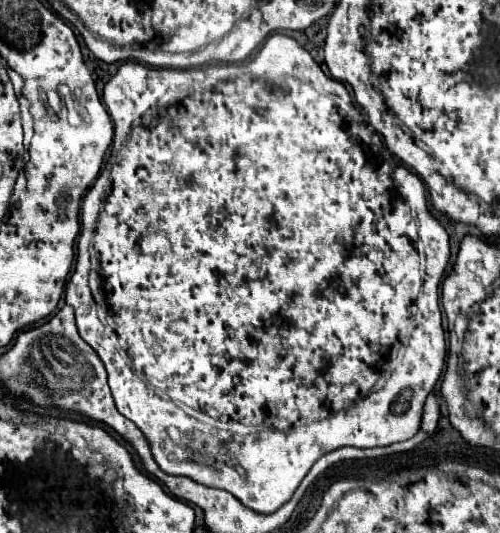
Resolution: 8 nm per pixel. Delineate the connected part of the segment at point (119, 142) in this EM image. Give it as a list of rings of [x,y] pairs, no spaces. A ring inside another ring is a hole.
[[[274,33],[256,57],[246,63],[174,69],[125,61],[106,83],[102,99],[114,121],[114,143],[98,181],[82,201],[78,259],[76,271],[66,285],[66,303],[74,307],[80,337],[98,353],[108,371],[108,383],[118,411],[146,435],[160,469],[224,489],[236,495],[246,507],[268,515],[288,503],[310,467],[324,453],[340,447],[386,447],[414,437],[422,425],[424,401],[444,367],[446,339],[438,297],[442,277],[450,263],[450,243],[446,229],[428,213],[424,183],[404,169],[386,145],[382,145],[380,137],[366,127],[348,89],[328,77],[296,39]],[[302,415],[314,423],[292,427]],[[202,423],[210,425],[210,435],[226,435],[230,431],[242,437],[242,455],[234,461],[210,459],[214,449],[202,443]],[[172,427],[178,429],[178,439],[168,435]]]

